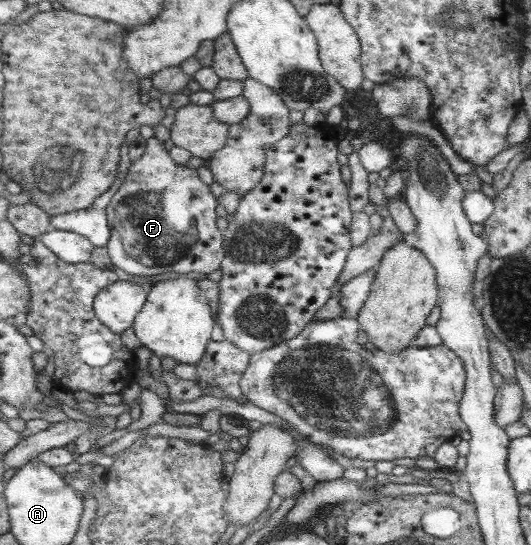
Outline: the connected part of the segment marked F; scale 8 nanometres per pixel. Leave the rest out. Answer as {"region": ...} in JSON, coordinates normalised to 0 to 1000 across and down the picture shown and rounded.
{"region":[[[282,251],[271,283],[241,306],[230,339],[215,356],[202,382],[202,398],[213,418],[211,439],[202,455],[213,484],[249,508],[264,506],[343,506],[354,499],[390,508],[416,495],[426,473],[424,433],[407,415],[411,361],[395,352],[373,319],[373,306],[335,303],[328,279],[318,279],[309,262]]]}

